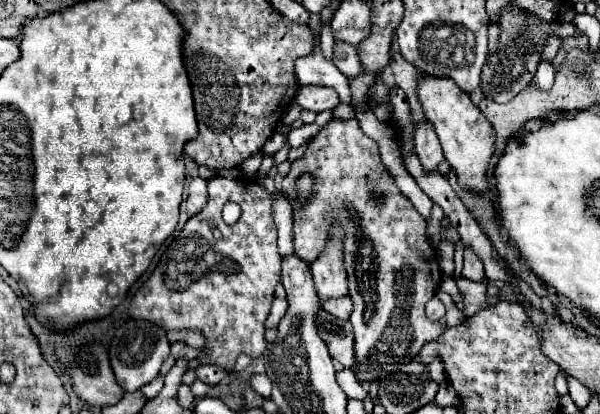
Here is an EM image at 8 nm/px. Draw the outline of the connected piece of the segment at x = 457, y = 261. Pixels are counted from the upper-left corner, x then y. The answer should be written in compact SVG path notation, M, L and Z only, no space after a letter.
M460 240L456 245L455 245L455 250L454 250L454 264L455 264L455 270L453 273L454 278L461 277L461 271L463 268L463 252L464 252L465 245L463 242Z

